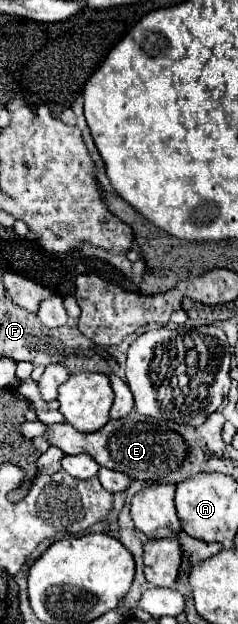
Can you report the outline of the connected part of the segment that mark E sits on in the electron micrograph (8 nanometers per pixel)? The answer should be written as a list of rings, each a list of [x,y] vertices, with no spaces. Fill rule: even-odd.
[[[123,418],[123,420],[109,420],[101,430],[93,434],[81,434],[73,430],[69,424],[53,424],[49,426],[49,432],[45,432],[45,438],[61,448],[65,454],[83,454],[87,452],[93,456],[101,466],[123,472],[133,480],[157,480],[161,474],[169,474],[173,470],[181,468],[181,462],[185,460],[185,454],[189,454],[185,446],[185,438],[173,430],[165,430],[155,422],[145,422],[145,420],[133,420],[133,418]]]

